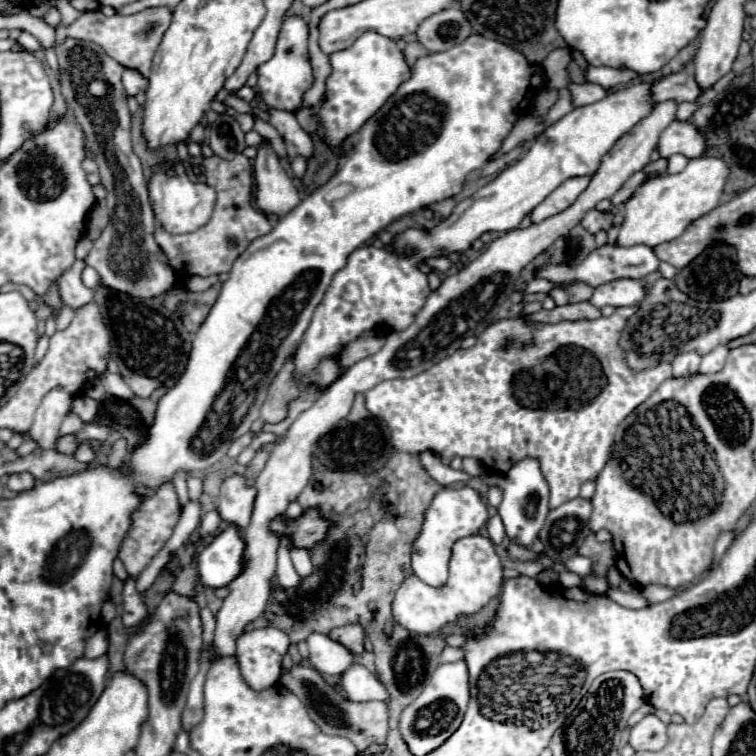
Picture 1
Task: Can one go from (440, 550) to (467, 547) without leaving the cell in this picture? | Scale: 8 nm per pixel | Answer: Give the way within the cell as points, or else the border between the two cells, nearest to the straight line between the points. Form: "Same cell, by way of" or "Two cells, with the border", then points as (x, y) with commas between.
Two cells, with the border (413, 573), (430, 586), (443, 586), (448, 579), (448, 564), (453, 545), (466, 536), (473, 536), (482, 532)

